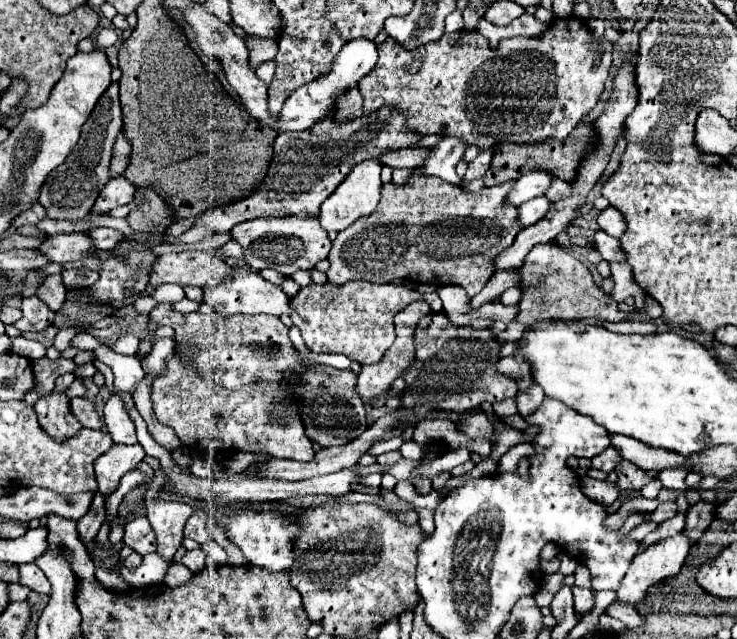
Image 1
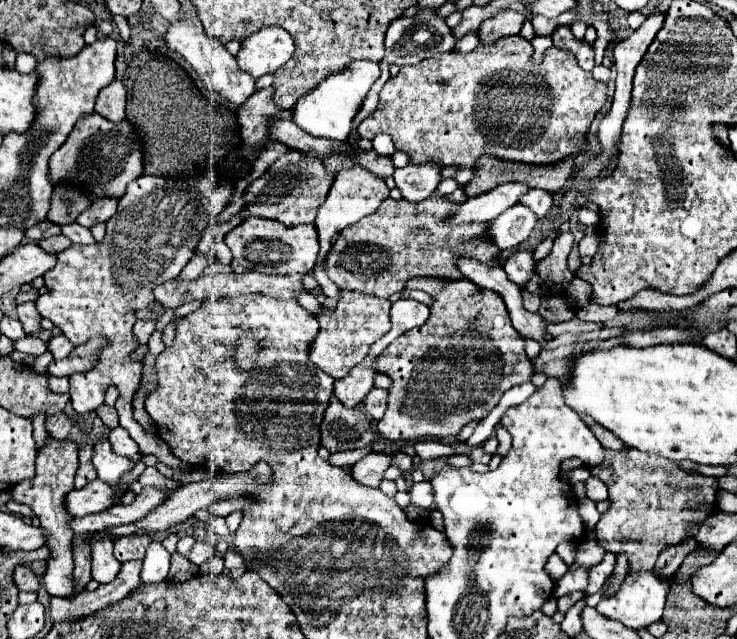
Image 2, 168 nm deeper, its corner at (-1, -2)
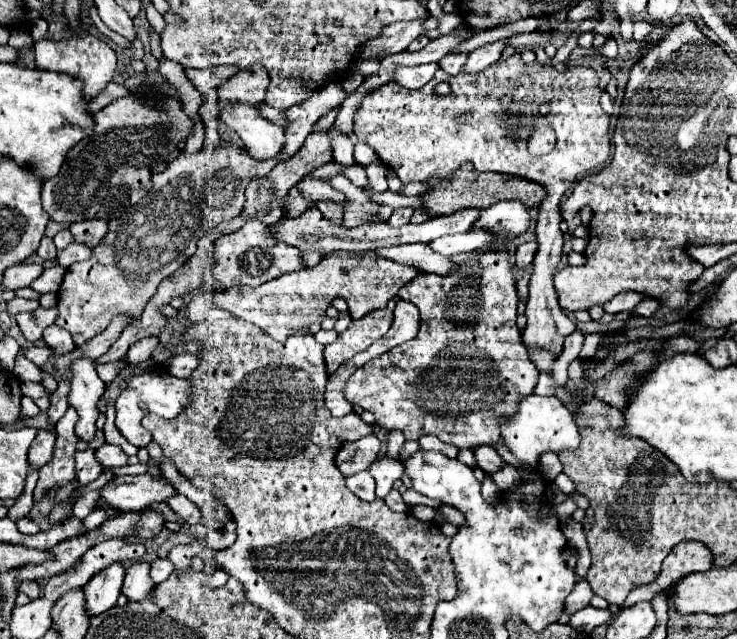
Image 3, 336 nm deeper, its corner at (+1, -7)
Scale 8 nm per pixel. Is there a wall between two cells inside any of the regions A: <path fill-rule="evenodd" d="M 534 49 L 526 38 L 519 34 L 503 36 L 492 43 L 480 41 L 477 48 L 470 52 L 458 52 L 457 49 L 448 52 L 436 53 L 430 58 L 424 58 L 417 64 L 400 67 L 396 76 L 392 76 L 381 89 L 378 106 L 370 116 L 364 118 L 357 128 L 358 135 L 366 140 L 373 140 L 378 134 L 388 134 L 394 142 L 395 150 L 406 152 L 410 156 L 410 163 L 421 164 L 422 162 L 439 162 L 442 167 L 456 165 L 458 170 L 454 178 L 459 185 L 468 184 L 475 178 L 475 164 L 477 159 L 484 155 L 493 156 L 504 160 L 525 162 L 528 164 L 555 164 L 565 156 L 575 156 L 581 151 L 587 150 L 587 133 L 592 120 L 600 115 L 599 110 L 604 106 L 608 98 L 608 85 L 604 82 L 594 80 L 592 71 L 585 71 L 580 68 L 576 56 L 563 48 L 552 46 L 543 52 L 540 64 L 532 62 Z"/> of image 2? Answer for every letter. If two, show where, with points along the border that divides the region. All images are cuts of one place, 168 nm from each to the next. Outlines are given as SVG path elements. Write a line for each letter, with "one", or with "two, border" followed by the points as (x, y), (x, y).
A: one

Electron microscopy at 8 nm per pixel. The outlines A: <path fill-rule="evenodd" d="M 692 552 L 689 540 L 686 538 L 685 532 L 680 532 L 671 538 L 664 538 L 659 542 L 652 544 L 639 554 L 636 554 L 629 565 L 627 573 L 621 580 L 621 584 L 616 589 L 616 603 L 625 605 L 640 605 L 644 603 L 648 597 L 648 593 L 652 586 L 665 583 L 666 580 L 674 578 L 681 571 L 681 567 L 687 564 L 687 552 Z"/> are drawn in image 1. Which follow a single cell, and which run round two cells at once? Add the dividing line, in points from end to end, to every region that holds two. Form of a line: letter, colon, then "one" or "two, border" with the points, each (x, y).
A: one

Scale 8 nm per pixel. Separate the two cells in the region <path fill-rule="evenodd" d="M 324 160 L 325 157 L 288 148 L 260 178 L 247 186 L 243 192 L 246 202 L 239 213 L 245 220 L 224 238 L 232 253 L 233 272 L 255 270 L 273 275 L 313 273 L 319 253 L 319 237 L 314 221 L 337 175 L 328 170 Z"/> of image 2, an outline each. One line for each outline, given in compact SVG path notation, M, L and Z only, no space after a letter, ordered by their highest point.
M288 148L272 162L260 178L256 178L244 190L246 202L239 215L245 219L257 217L277 220L286 226L313 224L318 208L325 201L337 175L328 170L324 160L325 157L314 156L297 148Z
M248 217L226 234L224 242L231 250L231 266L237 273L255 270L273 275L310 275L319 253L319 237L314 223L286 226L277 220Z

